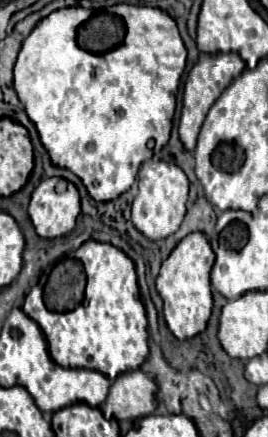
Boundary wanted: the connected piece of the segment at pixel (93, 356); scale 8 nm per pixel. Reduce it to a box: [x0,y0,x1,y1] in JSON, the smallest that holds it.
[23,240,149,380]

